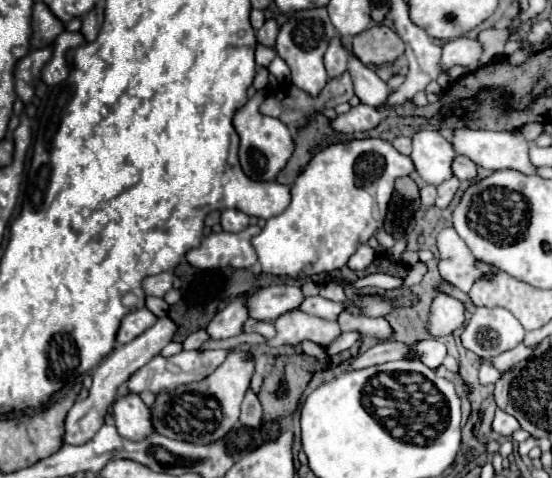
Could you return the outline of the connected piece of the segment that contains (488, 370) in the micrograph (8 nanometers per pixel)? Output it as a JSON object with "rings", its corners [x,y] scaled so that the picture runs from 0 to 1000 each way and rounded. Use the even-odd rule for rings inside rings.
{"rings":[[[875,759],[875,764],[871,764],[871,772],[868,772],[868,797],[871,797],[875,805],[897,801],[904,789],[908,789],[908,780],[900,776],[897,764],[889,764],[889,759]]]}

